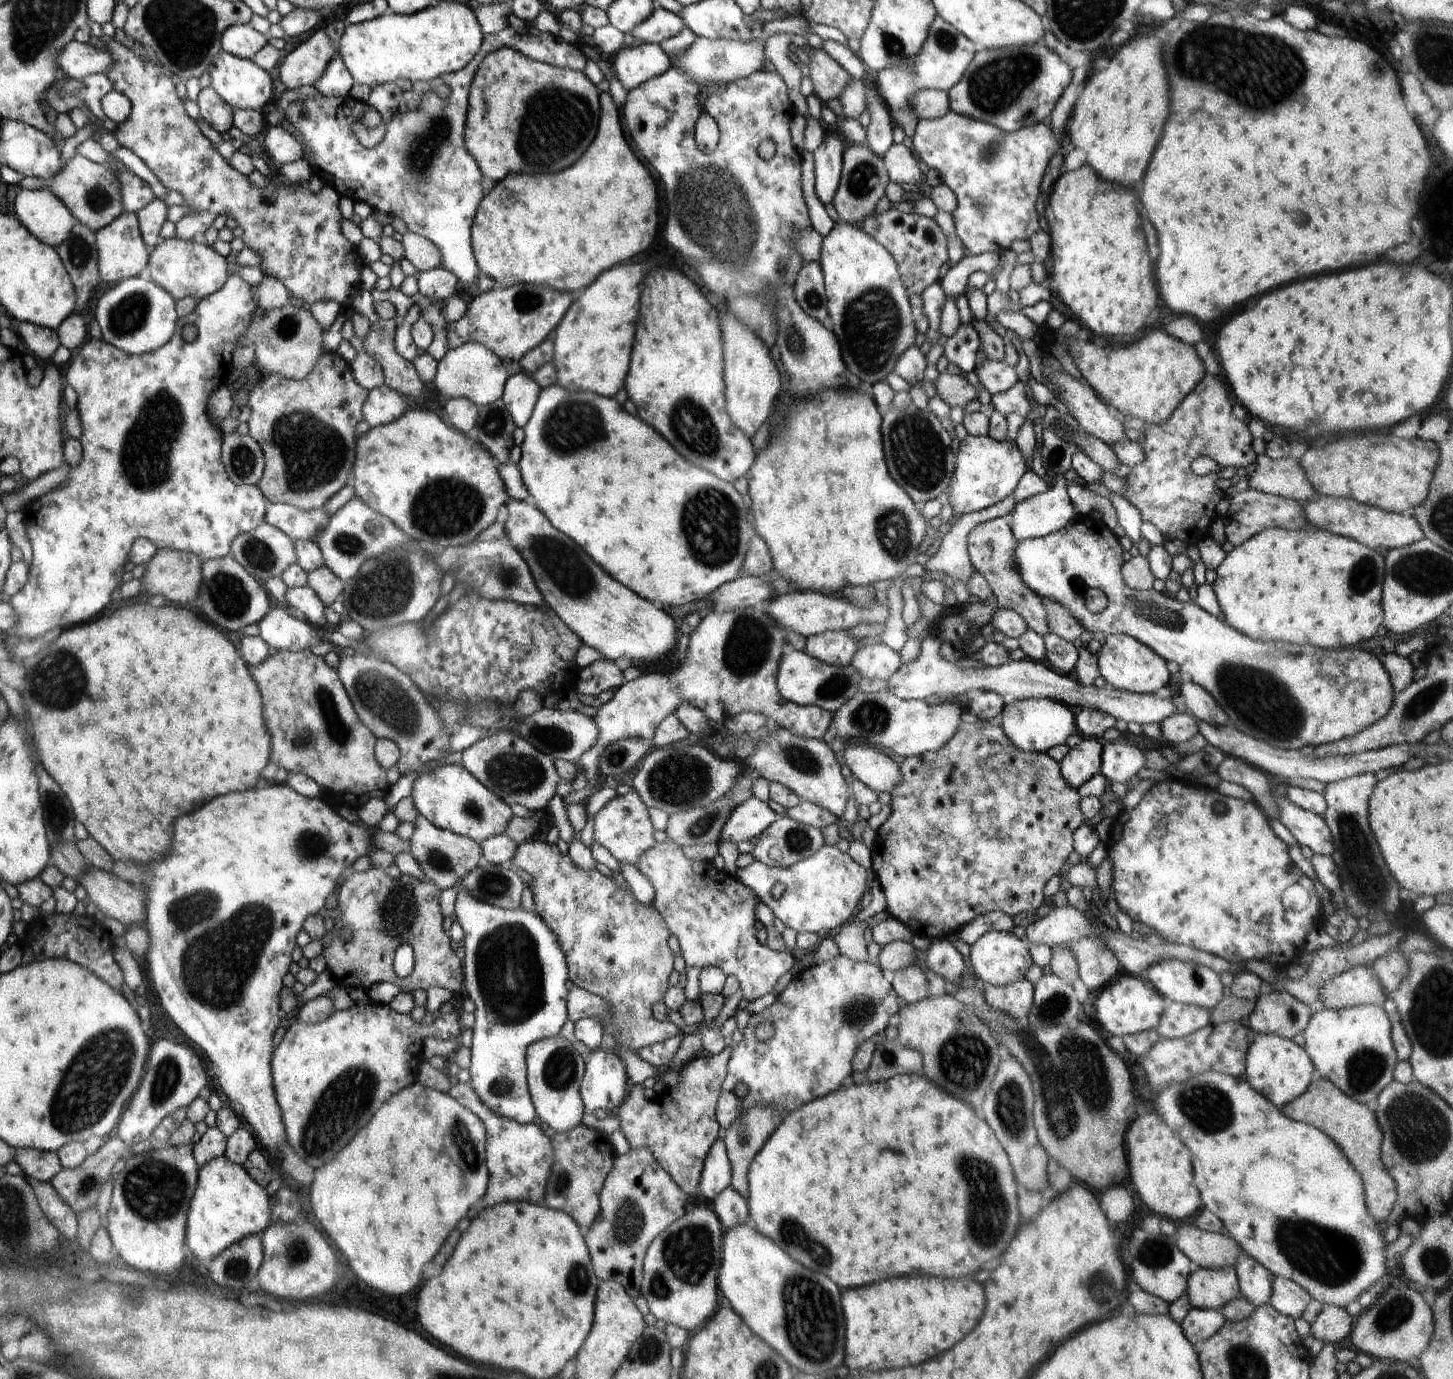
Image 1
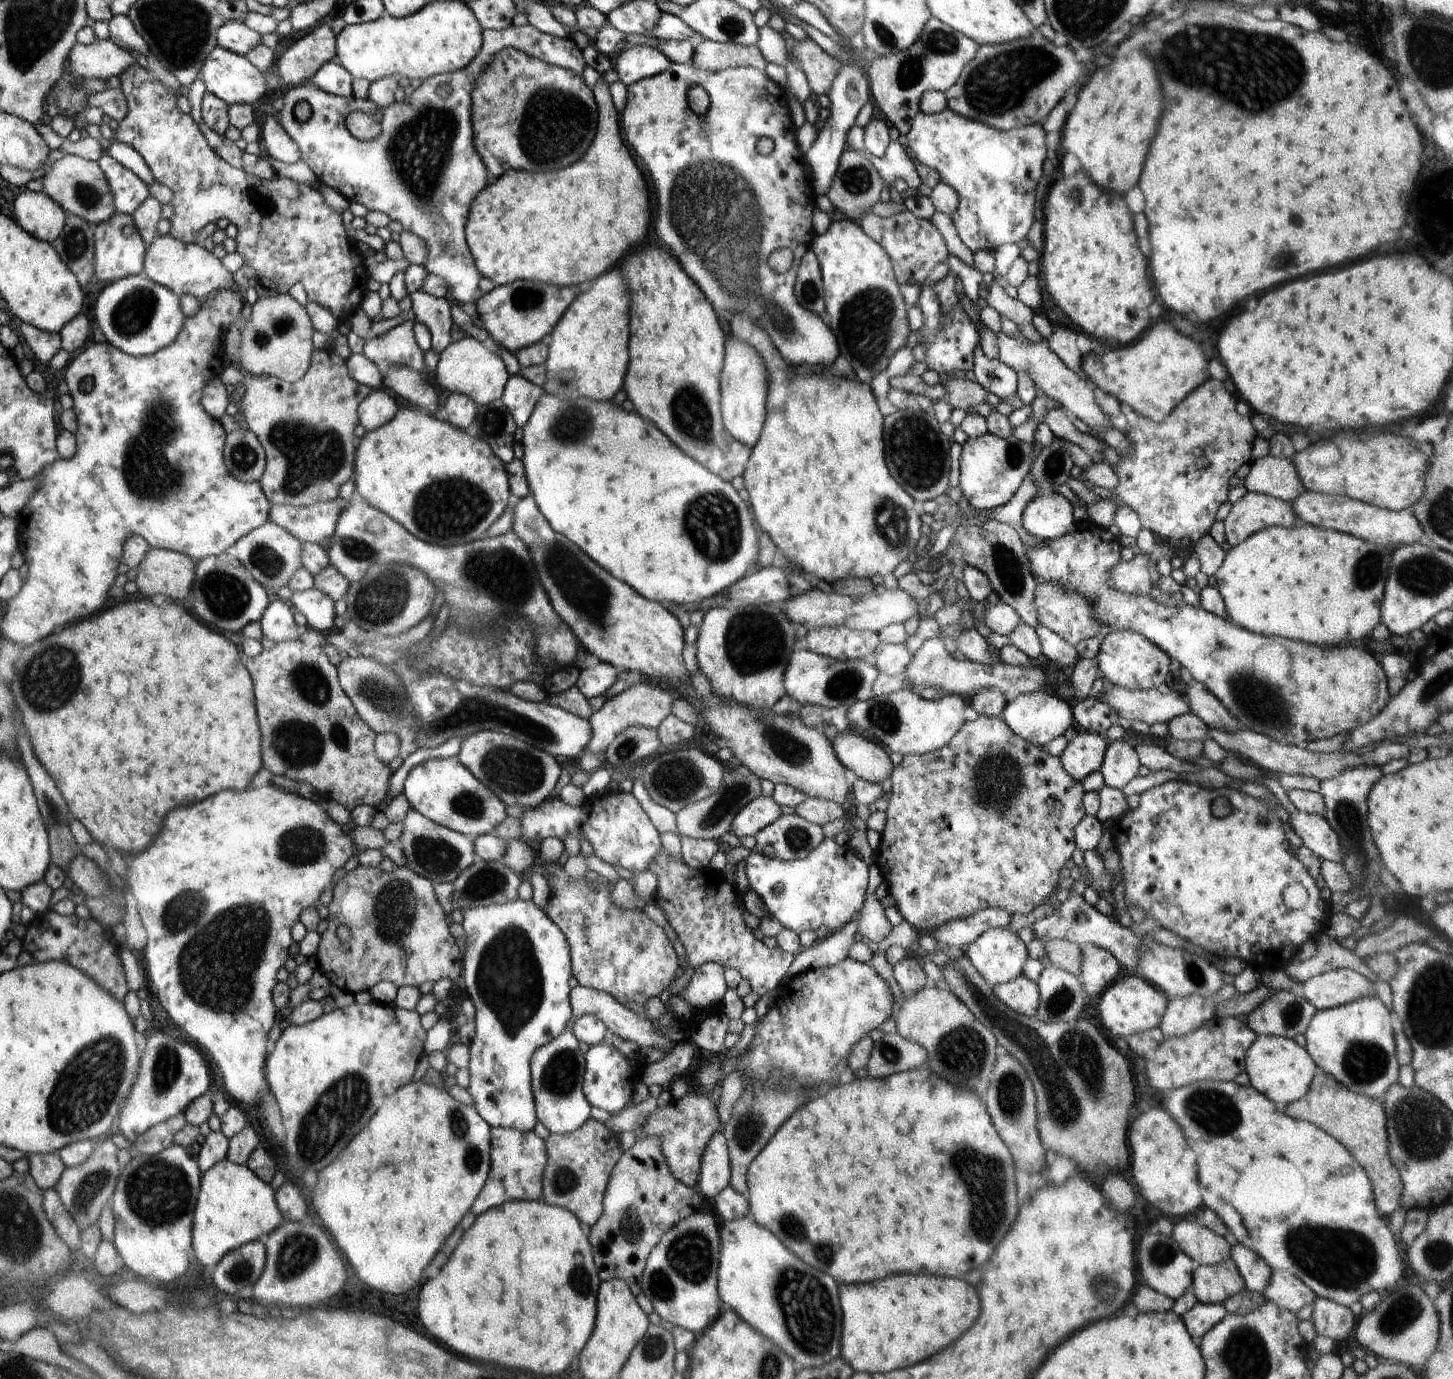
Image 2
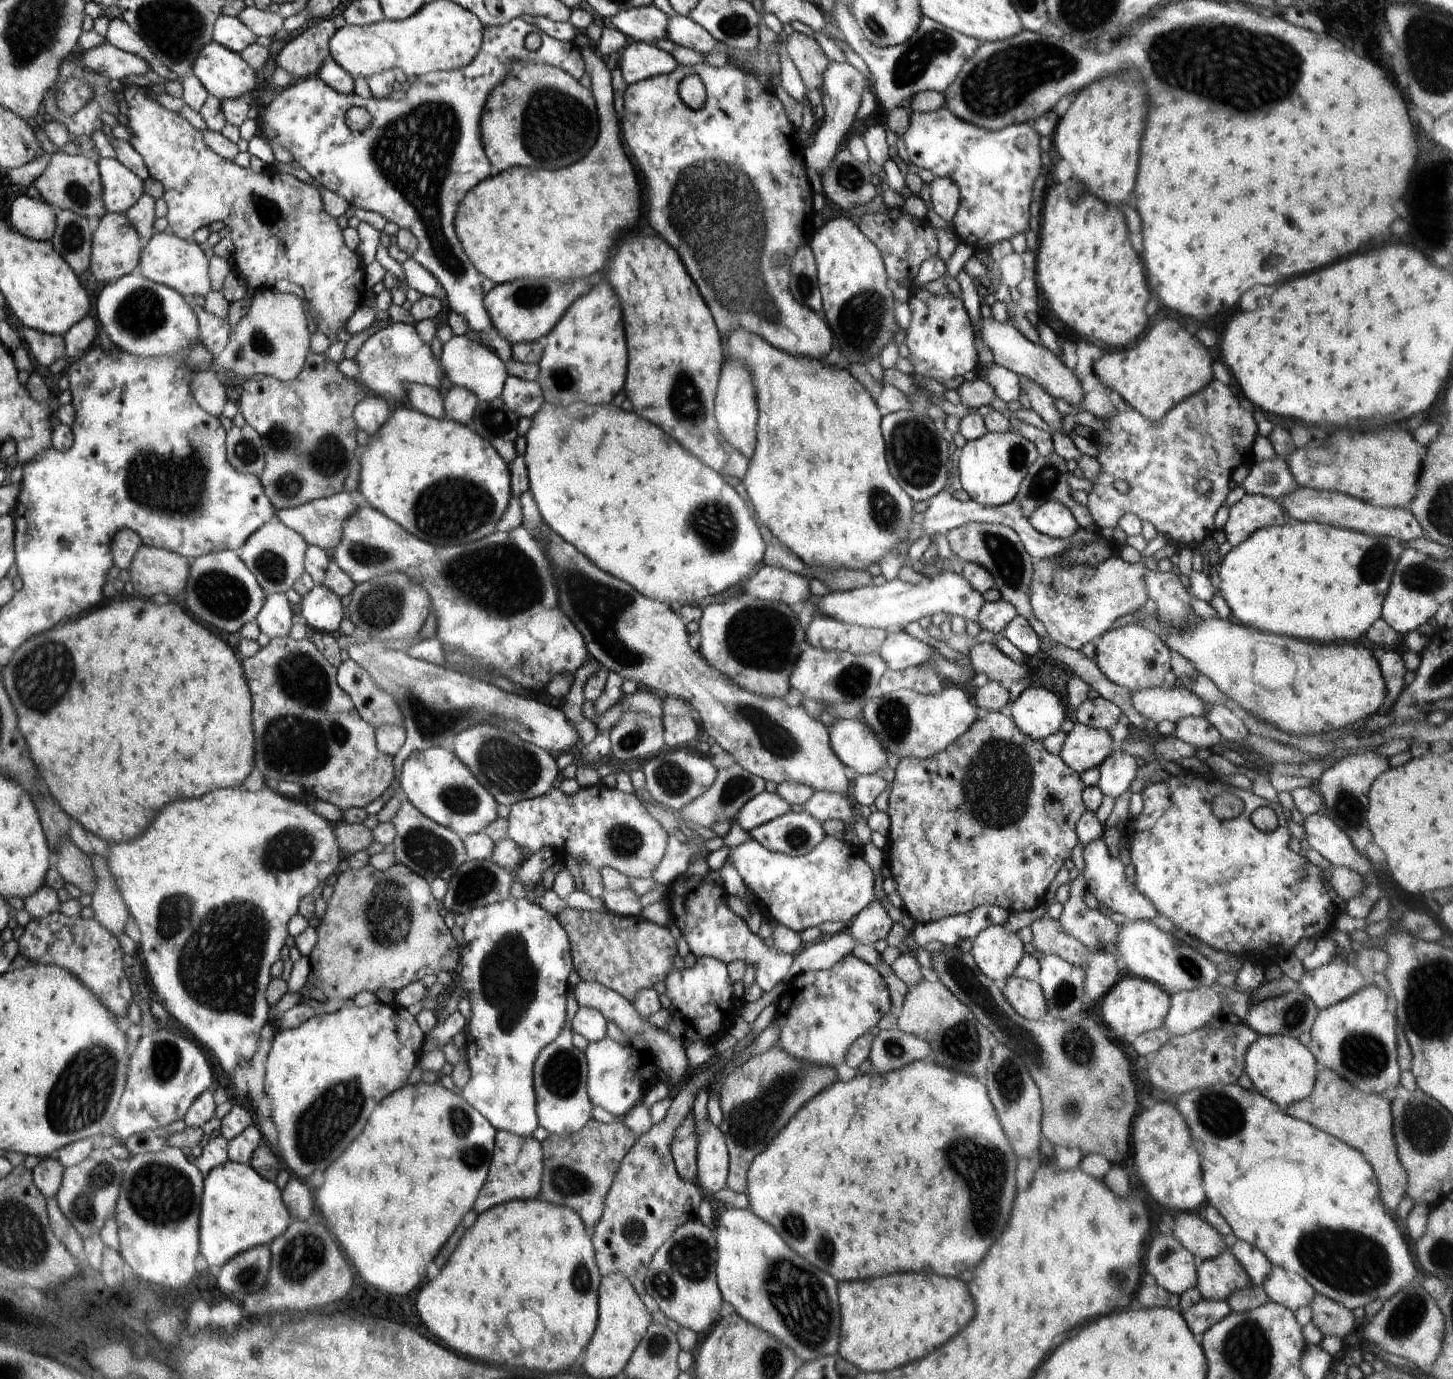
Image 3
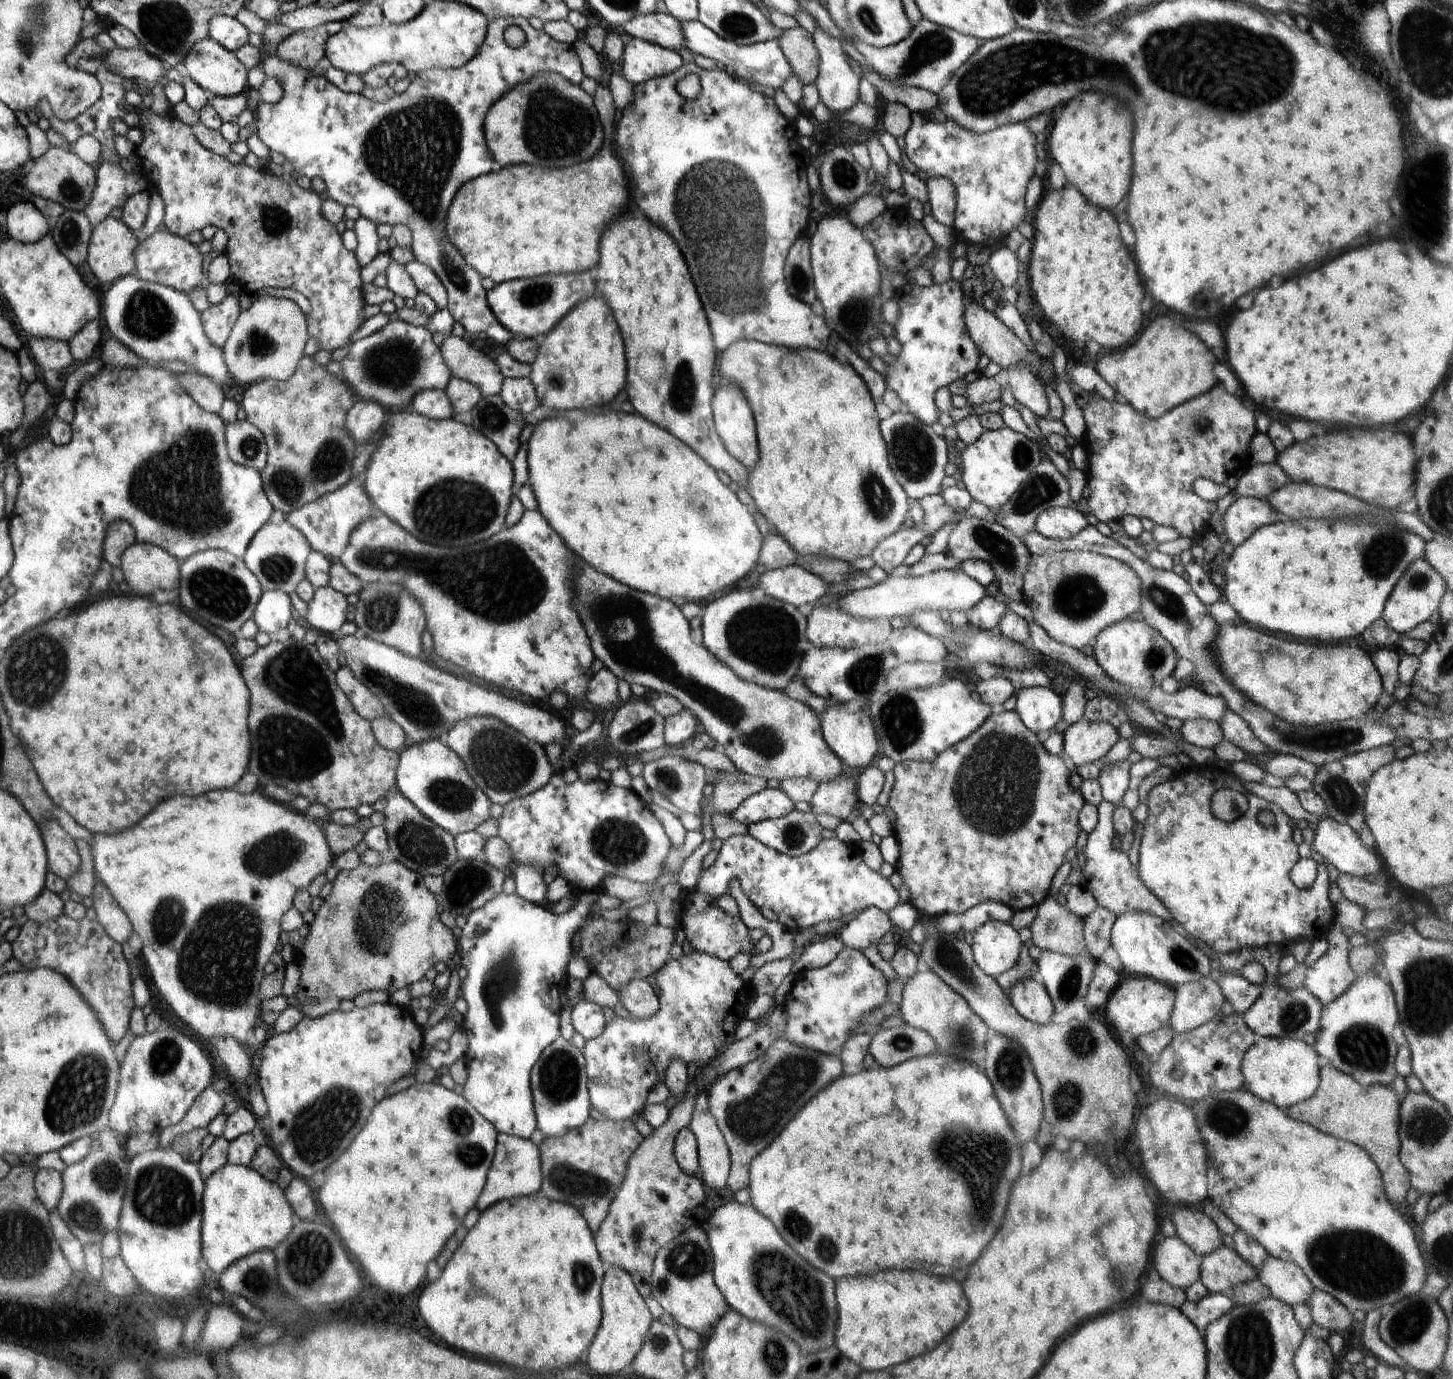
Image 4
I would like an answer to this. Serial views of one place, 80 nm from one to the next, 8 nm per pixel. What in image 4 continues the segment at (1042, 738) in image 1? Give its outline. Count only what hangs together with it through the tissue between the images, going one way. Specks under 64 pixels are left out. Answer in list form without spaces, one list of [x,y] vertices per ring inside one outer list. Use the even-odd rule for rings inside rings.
[[[1022,687],[1015,697],[1014,711],[1034,734],[1048,732],[1061,719],[1063,698],[1050,687]]]

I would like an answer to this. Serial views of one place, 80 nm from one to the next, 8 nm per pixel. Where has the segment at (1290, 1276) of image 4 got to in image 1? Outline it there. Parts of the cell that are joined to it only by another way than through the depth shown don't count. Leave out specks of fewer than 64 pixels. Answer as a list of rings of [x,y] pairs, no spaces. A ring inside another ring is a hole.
[[[1274,1276],[1270,1305],[1277,1312],[1294,1319],[1299,1318],[1312,1300],[1312,1296],[1294,1280]]]

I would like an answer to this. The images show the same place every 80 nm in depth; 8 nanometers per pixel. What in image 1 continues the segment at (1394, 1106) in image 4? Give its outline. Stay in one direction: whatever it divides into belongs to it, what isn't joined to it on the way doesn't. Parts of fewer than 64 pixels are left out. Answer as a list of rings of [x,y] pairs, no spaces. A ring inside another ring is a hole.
[[[1322,1077],[1318,1080],[1312,1080],[1306,1093],[1288,1102],[1280,1108],[1280,1112],[1290,1116],[1290,1120],[1298,1120],[1298,1122],[1306,1120],[1306,1124],[1322,1130],[1326,1136],[1330,1136],[1338,1144],[1342,1154],[1350,1160],[1352,1168],[1356,1168],[1358,1176],[1362,1176],[1364,1194],[1366,1194],[1366,1208],[1368,1208],[1370,1216],[1378,1224],[1384,1225],[1394,1208],[1397,1193],[1396,1183],[1392,1176],[1388,1174],[1388,1170],[1386,1170],[1386,1166],[1382,1164],[1382,1158],[1380,1158],[1383,1140],[1382,1130],[1378,1120],[1376,1120],[1374,1108],[1371,1109],[1366,1104],[1360,1104],[1360,1102],[1352,1100],[1338,1086]]]

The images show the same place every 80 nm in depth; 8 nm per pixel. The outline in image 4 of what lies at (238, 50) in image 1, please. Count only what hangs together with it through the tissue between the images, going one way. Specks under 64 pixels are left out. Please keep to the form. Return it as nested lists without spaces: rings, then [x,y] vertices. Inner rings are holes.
[[[216,15],[209,20],[209,37],[221,44],[226,50],[237,51],[248,44],[250,31],[228,15]]]

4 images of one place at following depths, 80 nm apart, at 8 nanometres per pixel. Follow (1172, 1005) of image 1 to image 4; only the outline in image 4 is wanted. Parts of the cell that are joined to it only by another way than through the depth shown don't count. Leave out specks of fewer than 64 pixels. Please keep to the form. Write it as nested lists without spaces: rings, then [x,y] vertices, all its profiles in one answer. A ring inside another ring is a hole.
[[[1211,977],[1183,984],[1175,992],[1168,1026],[1176,1033],[1196,1030],[1217,1017],[1225,1001],[1218,983]]]

